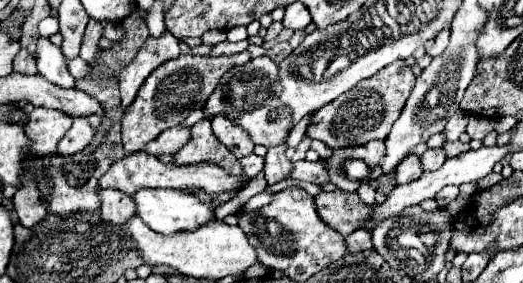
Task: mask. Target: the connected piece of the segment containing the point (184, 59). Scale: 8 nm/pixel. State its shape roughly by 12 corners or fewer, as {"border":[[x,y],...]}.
{"border":[[186,53],[154,69],[122,119],[124,151],[202,109],[252,59]]}

